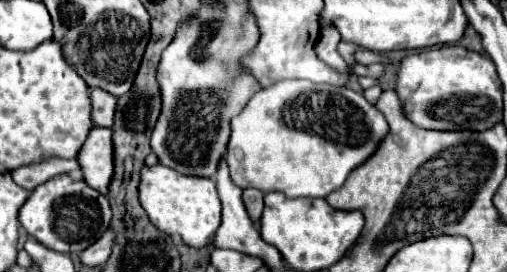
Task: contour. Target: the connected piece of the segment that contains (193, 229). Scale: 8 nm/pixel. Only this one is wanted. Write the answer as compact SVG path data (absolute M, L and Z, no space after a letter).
M164 165L144 167L140 181L140 203L148 211L148 217L156 227L168 231L172 237L180 237L184 245L202 249L214 237L220 227L220 199L216 191L216 183L208 177L192 177L182 175Z

